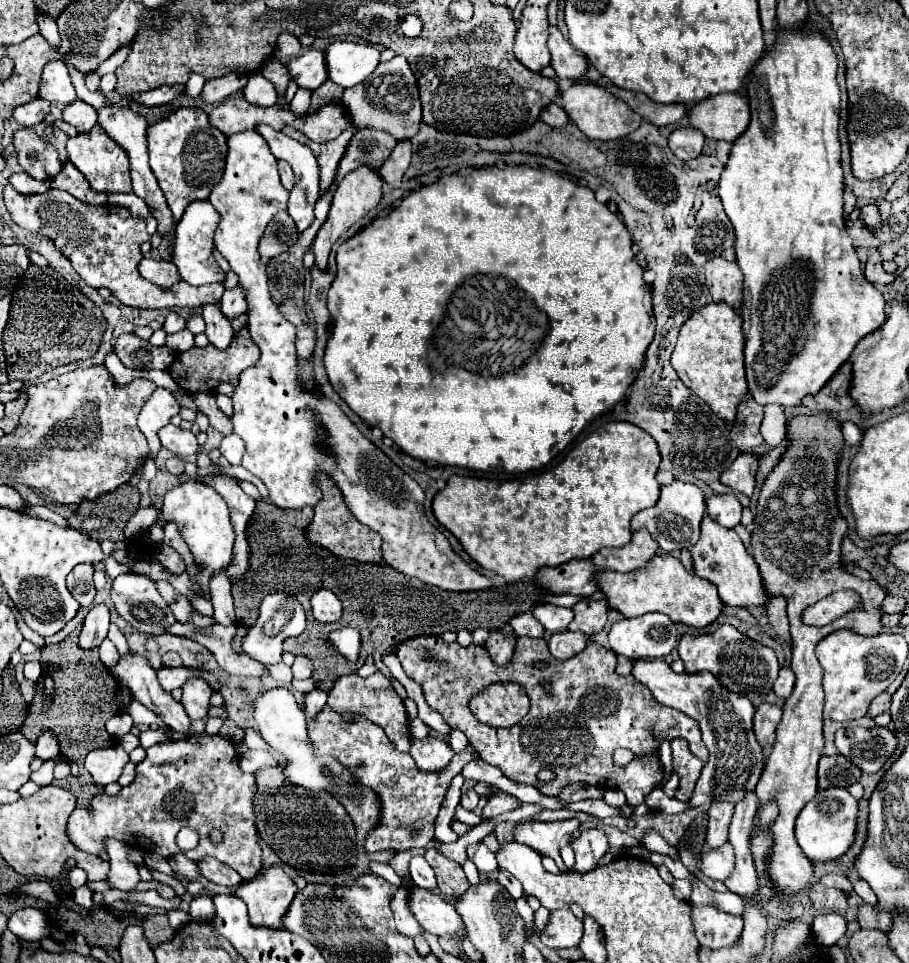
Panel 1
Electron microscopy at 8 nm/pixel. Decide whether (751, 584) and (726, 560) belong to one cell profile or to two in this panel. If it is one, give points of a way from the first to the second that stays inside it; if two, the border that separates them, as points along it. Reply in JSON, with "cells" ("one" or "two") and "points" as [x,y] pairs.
{"cells":"one","points":[[753,580],[740,574]]}

